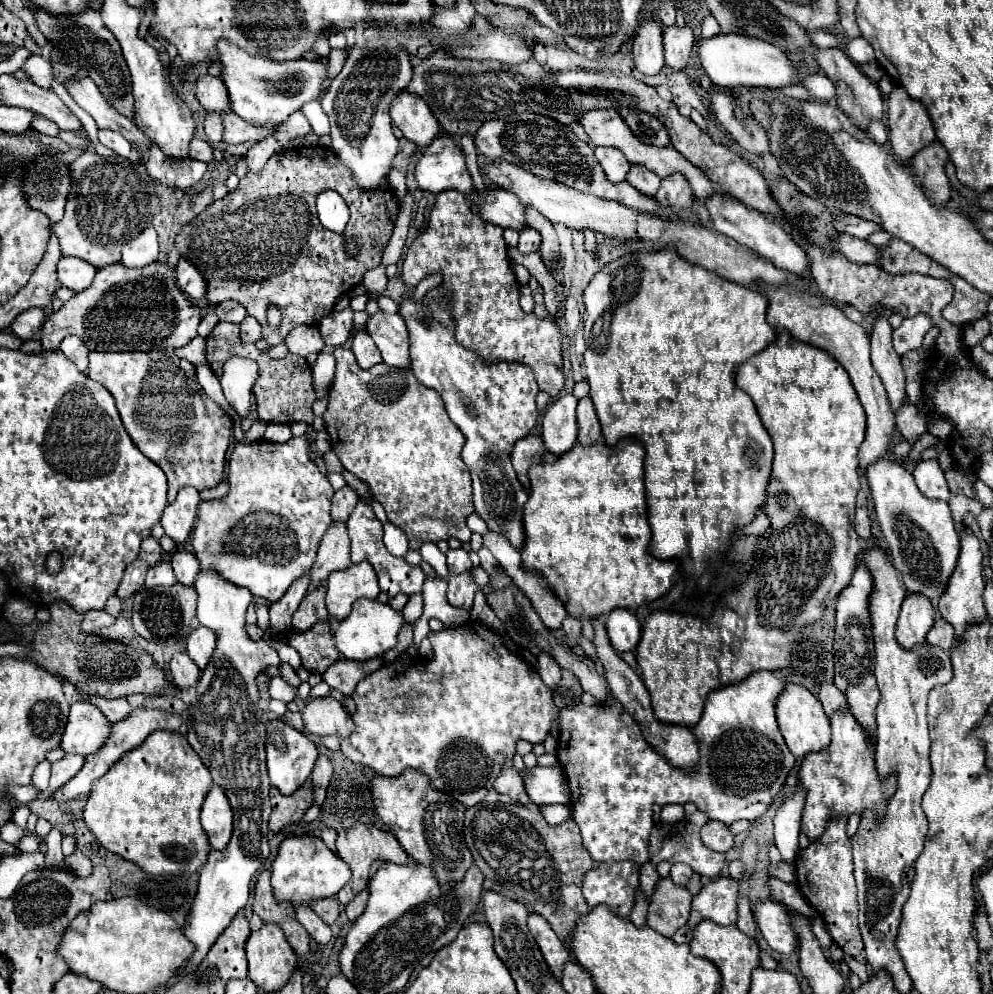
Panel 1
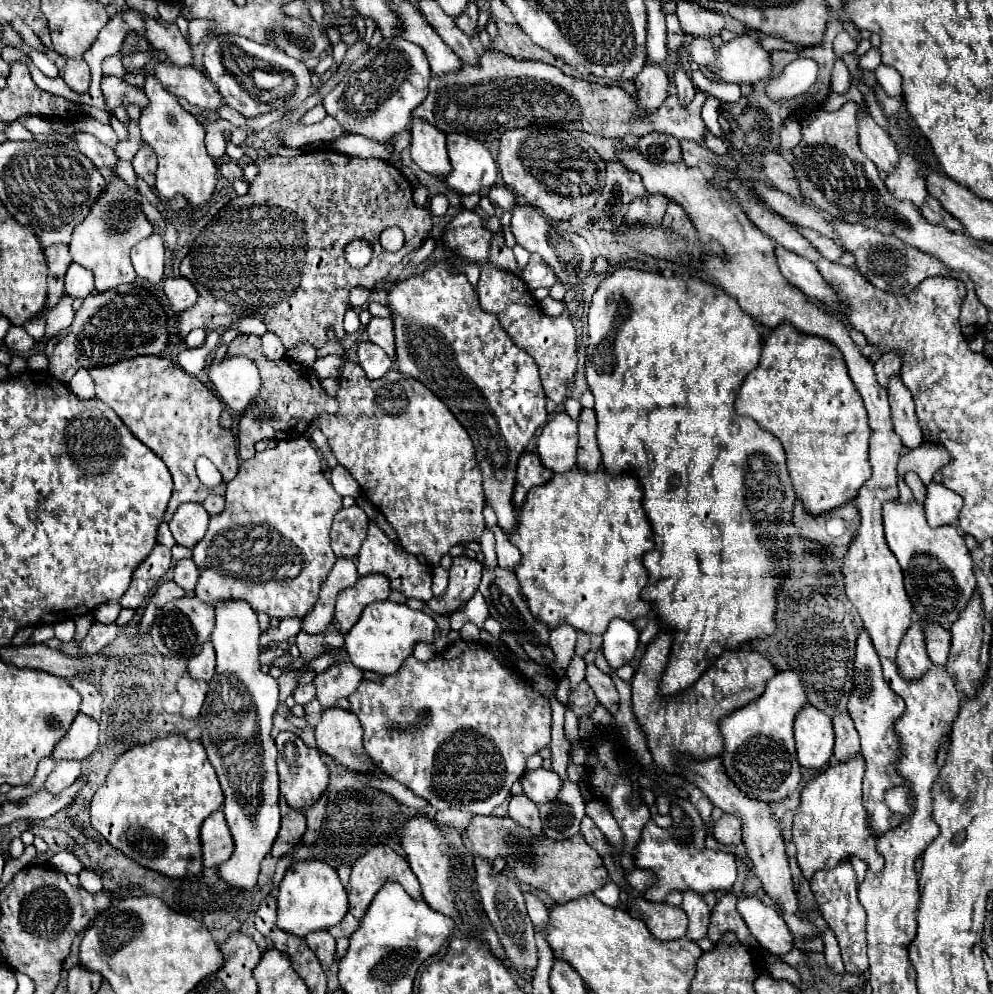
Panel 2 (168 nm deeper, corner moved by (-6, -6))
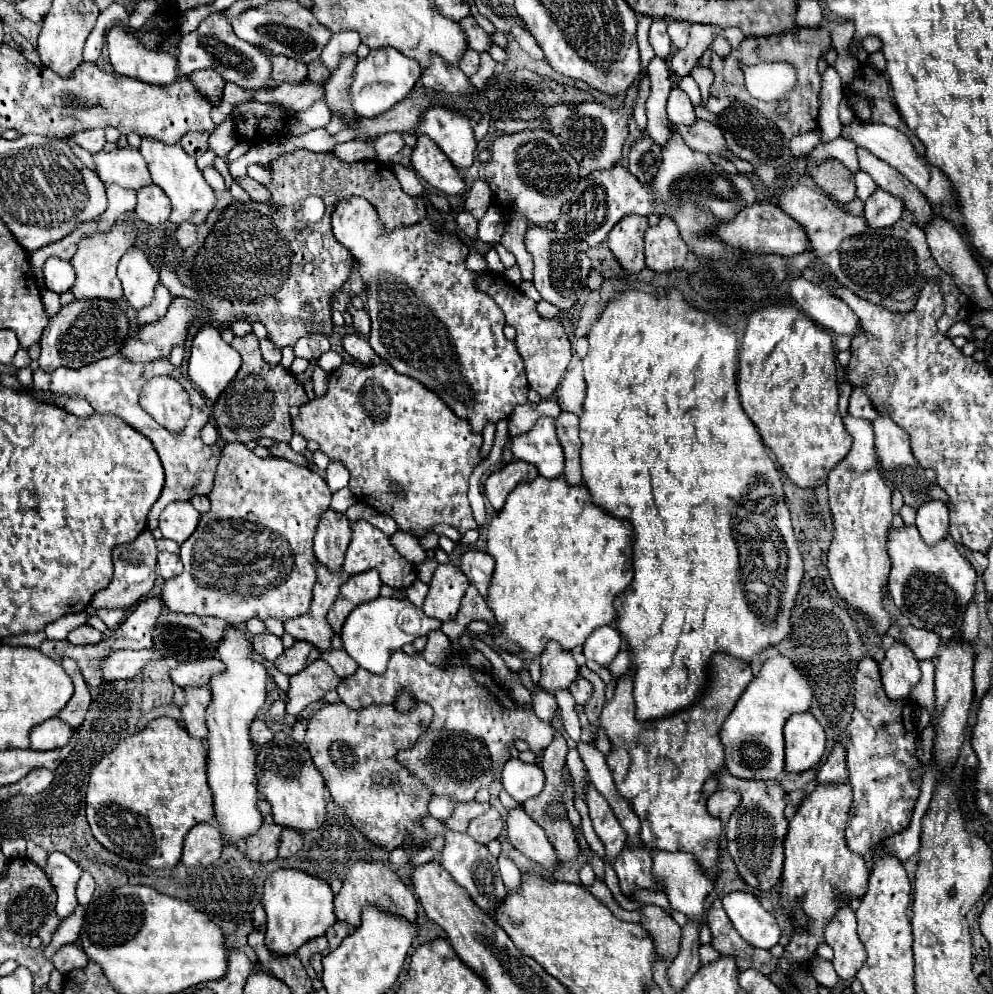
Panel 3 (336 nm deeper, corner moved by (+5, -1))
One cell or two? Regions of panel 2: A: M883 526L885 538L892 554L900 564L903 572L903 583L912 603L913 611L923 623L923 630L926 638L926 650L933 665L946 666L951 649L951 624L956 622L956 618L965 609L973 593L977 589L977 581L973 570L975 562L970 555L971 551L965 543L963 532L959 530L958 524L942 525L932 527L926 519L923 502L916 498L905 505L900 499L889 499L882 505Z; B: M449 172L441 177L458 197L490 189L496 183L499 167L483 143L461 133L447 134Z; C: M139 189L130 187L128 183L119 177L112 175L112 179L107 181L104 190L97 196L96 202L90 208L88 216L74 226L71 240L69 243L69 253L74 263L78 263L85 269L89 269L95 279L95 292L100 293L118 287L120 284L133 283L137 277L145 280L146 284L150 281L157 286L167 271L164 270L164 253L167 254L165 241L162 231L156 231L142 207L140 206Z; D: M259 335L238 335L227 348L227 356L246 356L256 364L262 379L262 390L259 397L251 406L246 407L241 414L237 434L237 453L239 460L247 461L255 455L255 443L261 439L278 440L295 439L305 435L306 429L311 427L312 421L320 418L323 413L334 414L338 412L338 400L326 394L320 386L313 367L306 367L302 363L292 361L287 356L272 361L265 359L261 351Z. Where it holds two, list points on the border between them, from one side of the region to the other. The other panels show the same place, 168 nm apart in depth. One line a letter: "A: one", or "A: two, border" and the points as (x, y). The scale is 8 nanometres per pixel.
A: two, border (923, 623), (938, 622), (948, 630)
B: one
C: two, border (155, 231), (142, 238), (130, 250), (130, 261), (133, 271), (137, 276)
D: one

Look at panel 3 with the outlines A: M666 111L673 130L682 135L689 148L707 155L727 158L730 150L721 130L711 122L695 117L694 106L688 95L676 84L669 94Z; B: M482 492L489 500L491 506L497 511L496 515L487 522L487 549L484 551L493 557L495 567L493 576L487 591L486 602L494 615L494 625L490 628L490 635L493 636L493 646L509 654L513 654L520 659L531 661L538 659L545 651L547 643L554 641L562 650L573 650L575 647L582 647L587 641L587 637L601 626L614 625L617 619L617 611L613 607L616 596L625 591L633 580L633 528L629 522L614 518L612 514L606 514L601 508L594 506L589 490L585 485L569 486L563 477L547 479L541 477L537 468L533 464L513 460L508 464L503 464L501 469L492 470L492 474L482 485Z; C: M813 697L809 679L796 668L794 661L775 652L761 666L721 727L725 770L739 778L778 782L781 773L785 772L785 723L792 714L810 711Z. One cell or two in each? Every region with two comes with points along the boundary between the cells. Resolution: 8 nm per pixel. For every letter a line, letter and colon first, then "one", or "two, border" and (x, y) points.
A: two, border (698, 119), (691, 125), (674, 124), (672, 126)
B: two, border (539, 475), (529, 481), (521, 481), (515, 485), (506, 496), (504, 504), (497, 511)
C: one

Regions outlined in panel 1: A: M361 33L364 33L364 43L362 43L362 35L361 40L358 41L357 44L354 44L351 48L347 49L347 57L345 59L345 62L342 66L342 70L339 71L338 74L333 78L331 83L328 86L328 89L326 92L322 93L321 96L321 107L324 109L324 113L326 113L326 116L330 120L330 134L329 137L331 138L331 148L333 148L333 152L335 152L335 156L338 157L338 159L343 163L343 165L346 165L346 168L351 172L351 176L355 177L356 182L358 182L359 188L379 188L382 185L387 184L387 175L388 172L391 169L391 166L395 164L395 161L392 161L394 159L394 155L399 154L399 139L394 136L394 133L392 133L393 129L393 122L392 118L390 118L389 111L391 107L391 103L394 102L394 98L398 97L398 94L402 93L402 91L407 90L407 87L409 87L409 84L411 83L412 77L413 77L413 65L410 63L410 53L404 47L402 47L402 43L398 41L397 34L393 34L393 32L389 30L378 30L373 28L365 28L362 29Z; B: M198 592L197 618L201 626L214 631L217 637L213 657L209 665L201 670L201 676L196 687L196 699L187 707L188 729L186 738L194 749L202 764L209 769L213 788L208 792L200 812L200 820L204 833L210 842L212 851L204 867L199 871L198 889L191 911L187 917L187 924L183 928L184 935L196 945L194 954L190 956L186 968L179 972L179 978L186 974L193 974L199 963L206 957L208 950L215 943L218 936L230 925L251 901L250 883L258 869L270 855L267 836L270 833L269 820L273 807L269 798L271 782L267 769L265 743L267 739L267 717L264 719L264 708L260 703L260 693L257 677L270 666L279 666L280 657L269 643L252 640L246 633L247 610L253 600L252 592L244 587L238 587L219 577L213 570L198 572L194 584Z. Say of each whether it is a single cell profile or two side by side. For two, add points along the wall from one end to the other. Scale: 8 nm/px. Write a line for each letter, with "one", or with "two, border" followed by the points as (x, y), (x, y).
A: one
B: two, border (213, 786), (221, 789), (229, 803), (232, 829), (226, 846), (212, 850)

